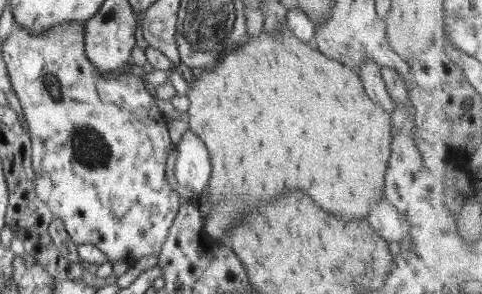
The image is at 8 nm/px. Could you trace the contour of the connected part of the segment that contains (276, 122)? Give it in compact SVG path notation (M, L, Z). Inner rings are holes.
M283 24L281 36L273 36L271 32L267 32L267 29L265 29L257 38L249 38L249 42L245 42L243 46L237 47L234 51L232 50L220 60L217 60L214 67L198 71L193 79L193 82L188 84L186 95L190 102L188 123L191 131L199 136L199 139L205 143L207 150L210 152L212 173L199 204L201 204L201 208L204 210L203 215L205 215L204 232L212 243L217 243L221 240L226 242L234 222L240 222L244 216L248 216L247 210L249 208L257 206L263 200L271 200L283 188L301 188L309 196L313 196L313 200L319 206L323 206L325 210L329 210L333 214L347 216L347 220L368 218L371 203L385 197L386 172L388 160L392 153L390 114L385 109L381 109L381 105L377 105L371 100L371 97L364 90L360 76L349 65L344 65L328 57L326 54L319 52L315 45L299 39L289 30L286 24Z

